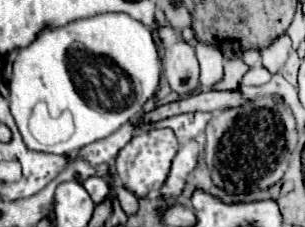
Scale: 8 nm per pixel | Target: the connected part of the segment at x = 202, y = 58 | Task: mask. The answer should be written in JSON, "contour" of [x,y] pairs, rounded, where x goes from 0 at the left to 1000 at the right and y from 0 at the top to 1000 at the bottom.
{"contour":[[[646,189],[639,233],[659,286],[659,374],[666,392],[692,392],[731,339],[731,242],[685,189]]]}

